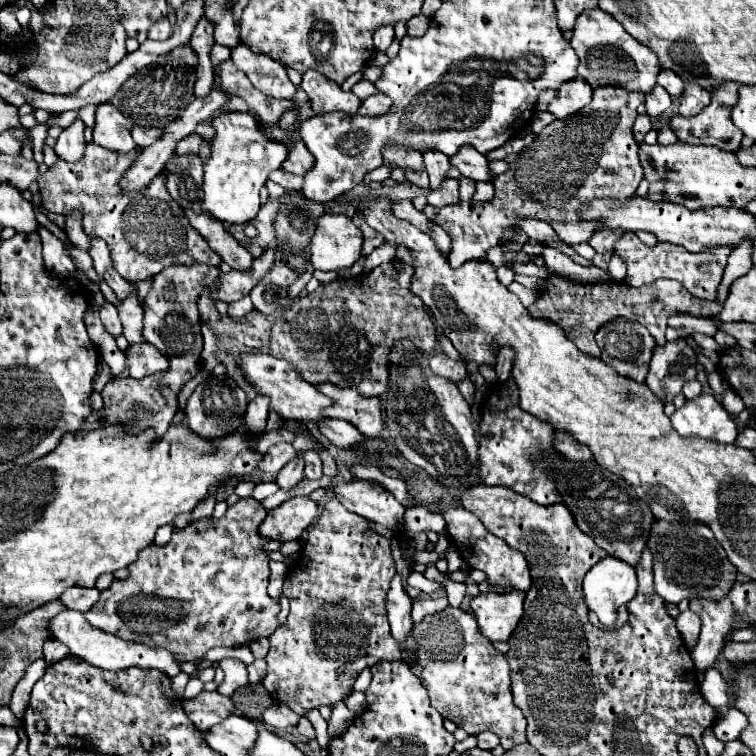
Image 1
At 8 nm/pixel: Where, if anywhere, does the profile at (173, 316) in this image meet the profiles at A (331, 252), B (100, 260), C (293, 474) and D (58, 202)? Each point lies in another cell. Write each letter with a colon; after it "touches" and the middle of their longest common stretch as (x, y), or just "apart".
A: apart
B: apart
C: apart
D: touches (184, 265)

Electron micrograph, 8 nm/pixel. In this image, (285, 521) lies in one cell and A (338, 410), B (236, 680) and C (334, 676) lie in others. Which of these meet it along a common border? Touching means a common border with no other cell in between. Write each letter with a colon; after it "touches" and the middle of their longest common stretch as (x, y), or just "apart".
A: apart
B: apart
C: touches (312, 522)

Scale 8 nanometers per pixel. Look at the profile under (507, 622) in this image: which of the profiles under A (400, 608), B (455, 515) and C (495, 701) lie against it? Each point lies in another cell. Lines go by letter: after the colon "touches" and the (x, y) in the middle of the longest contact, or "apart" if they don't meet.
A: apart
B: touches (515, 590)
C: touches (480, 630)

